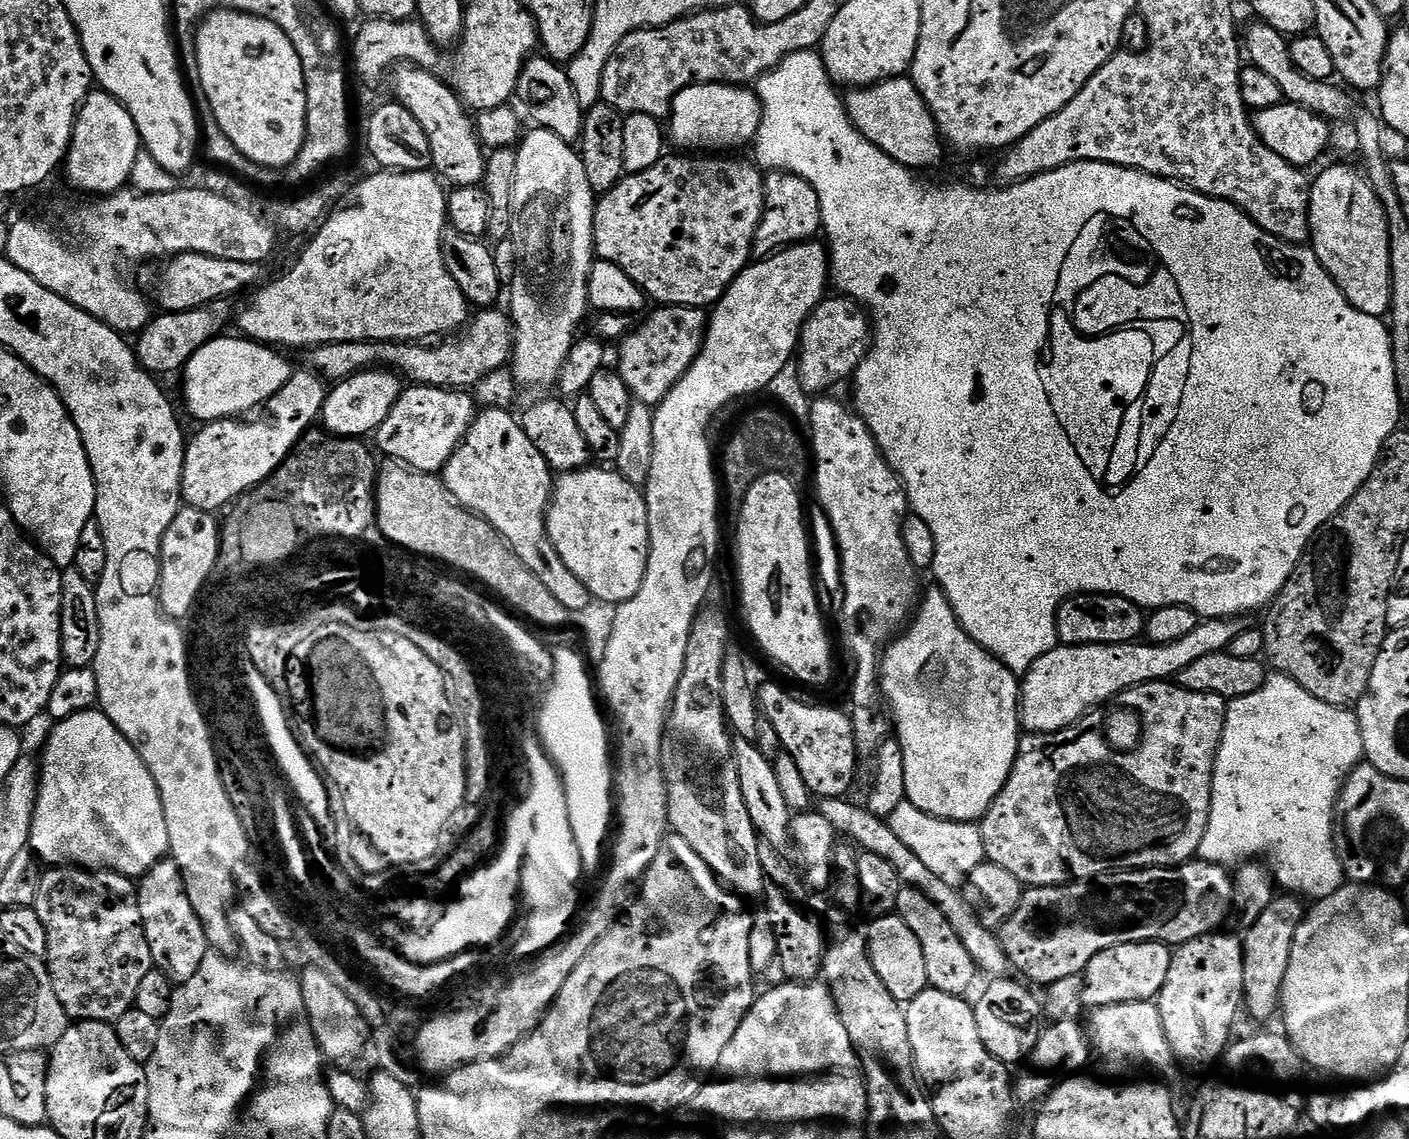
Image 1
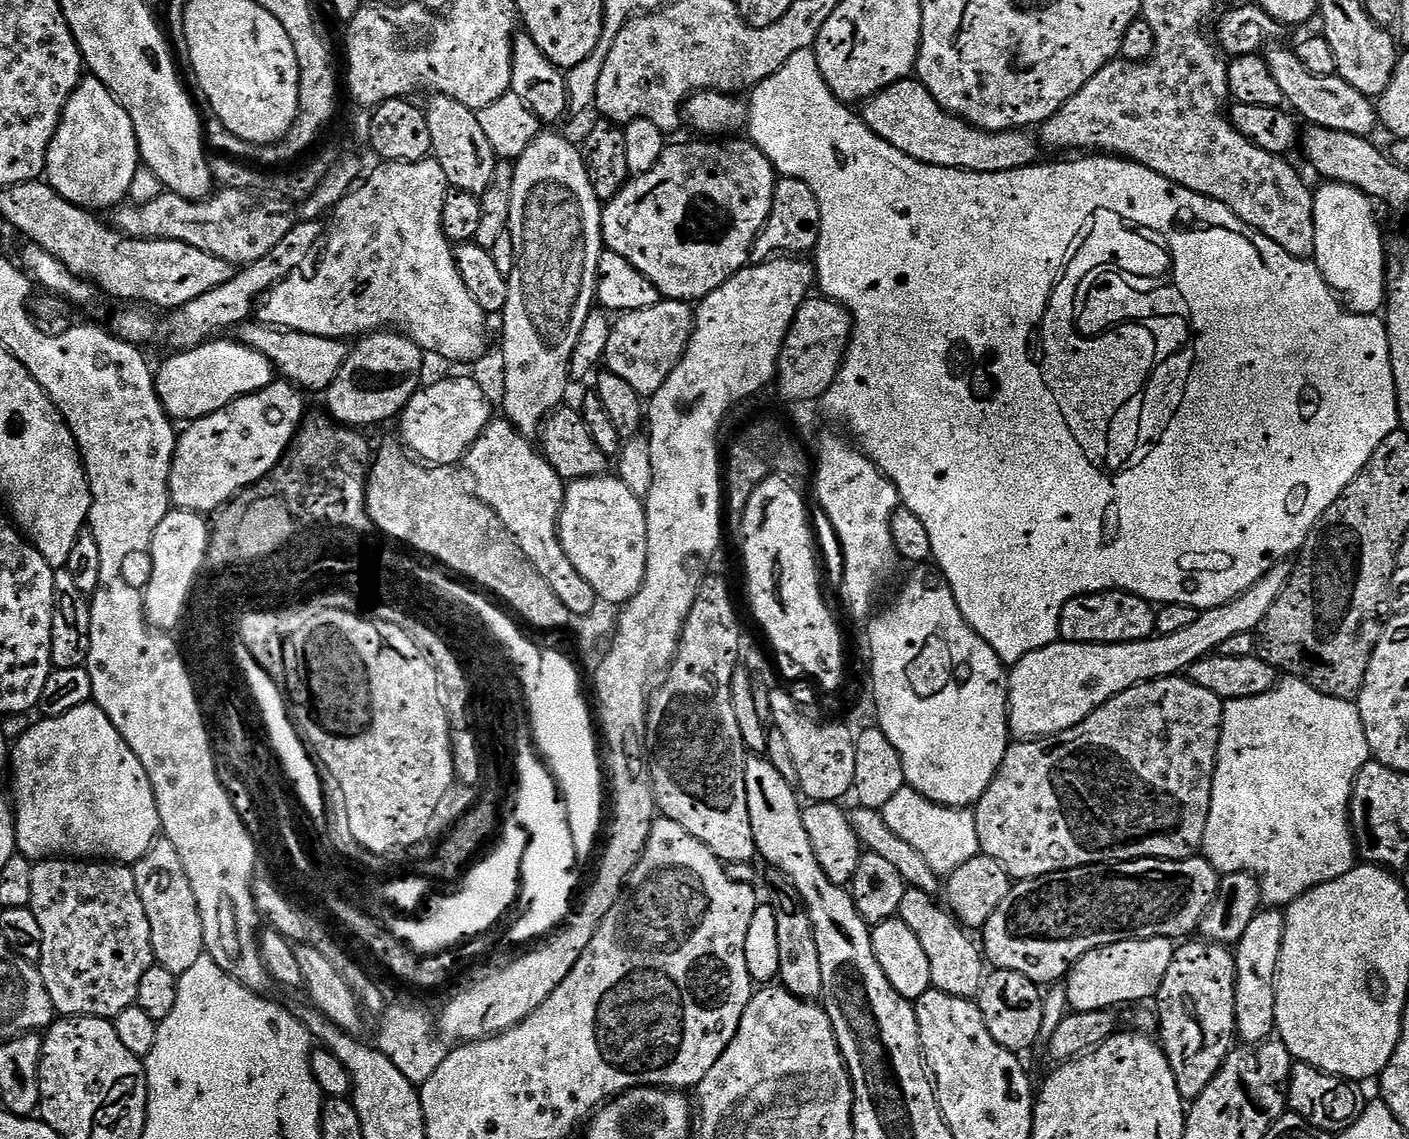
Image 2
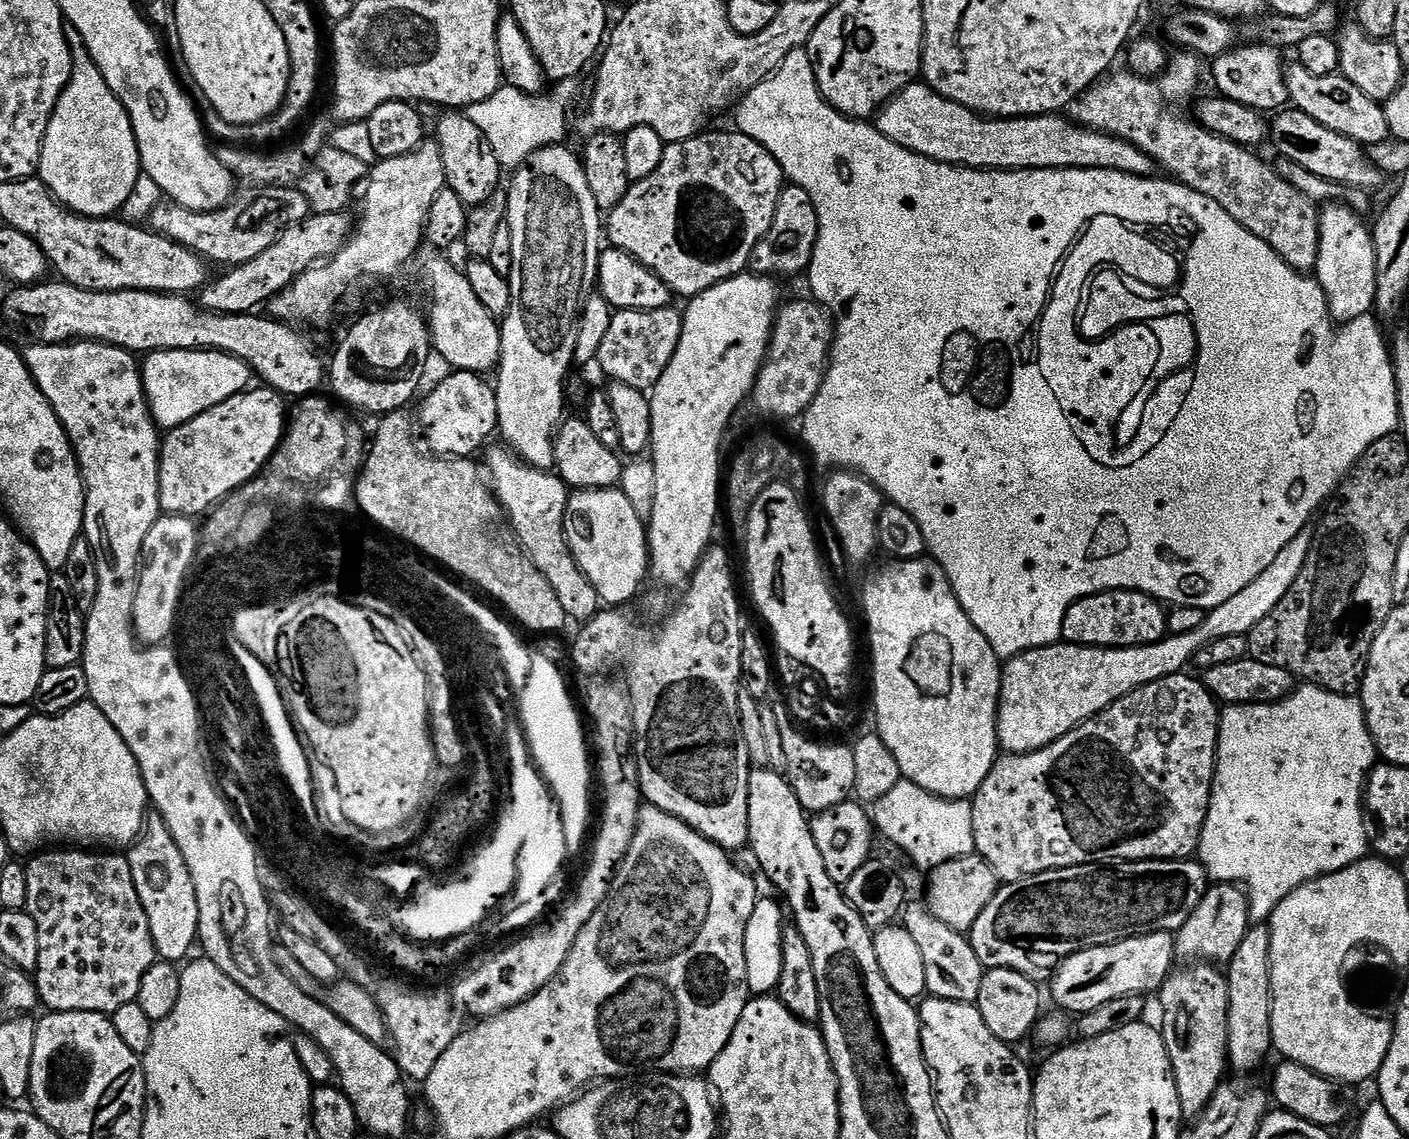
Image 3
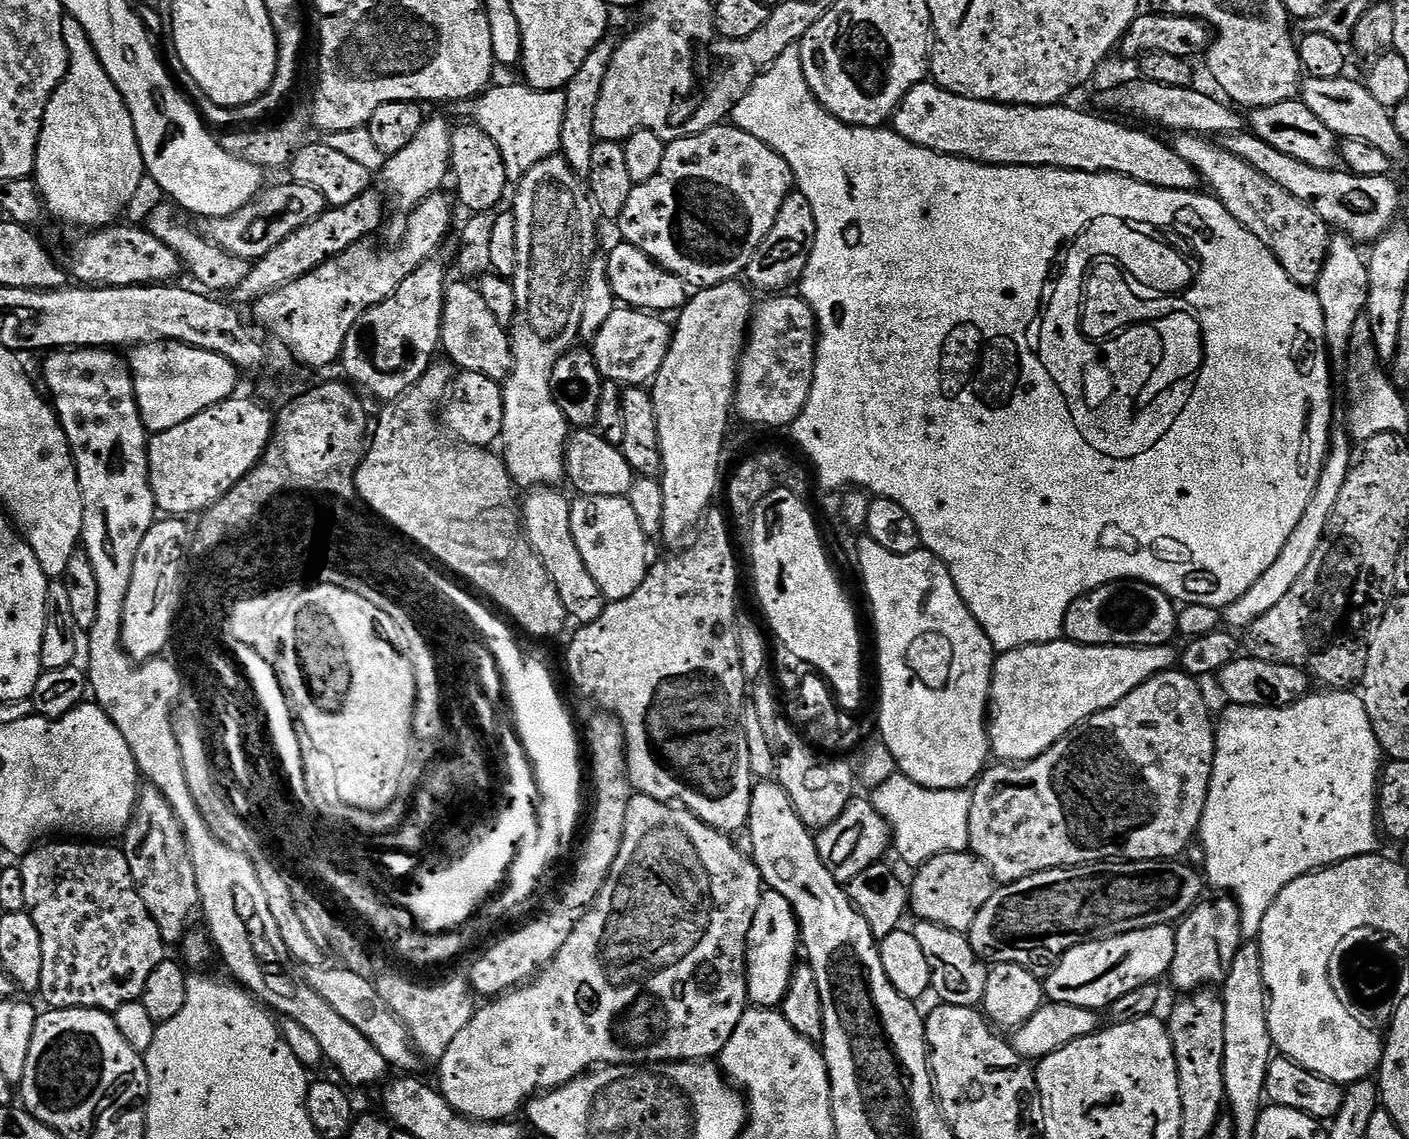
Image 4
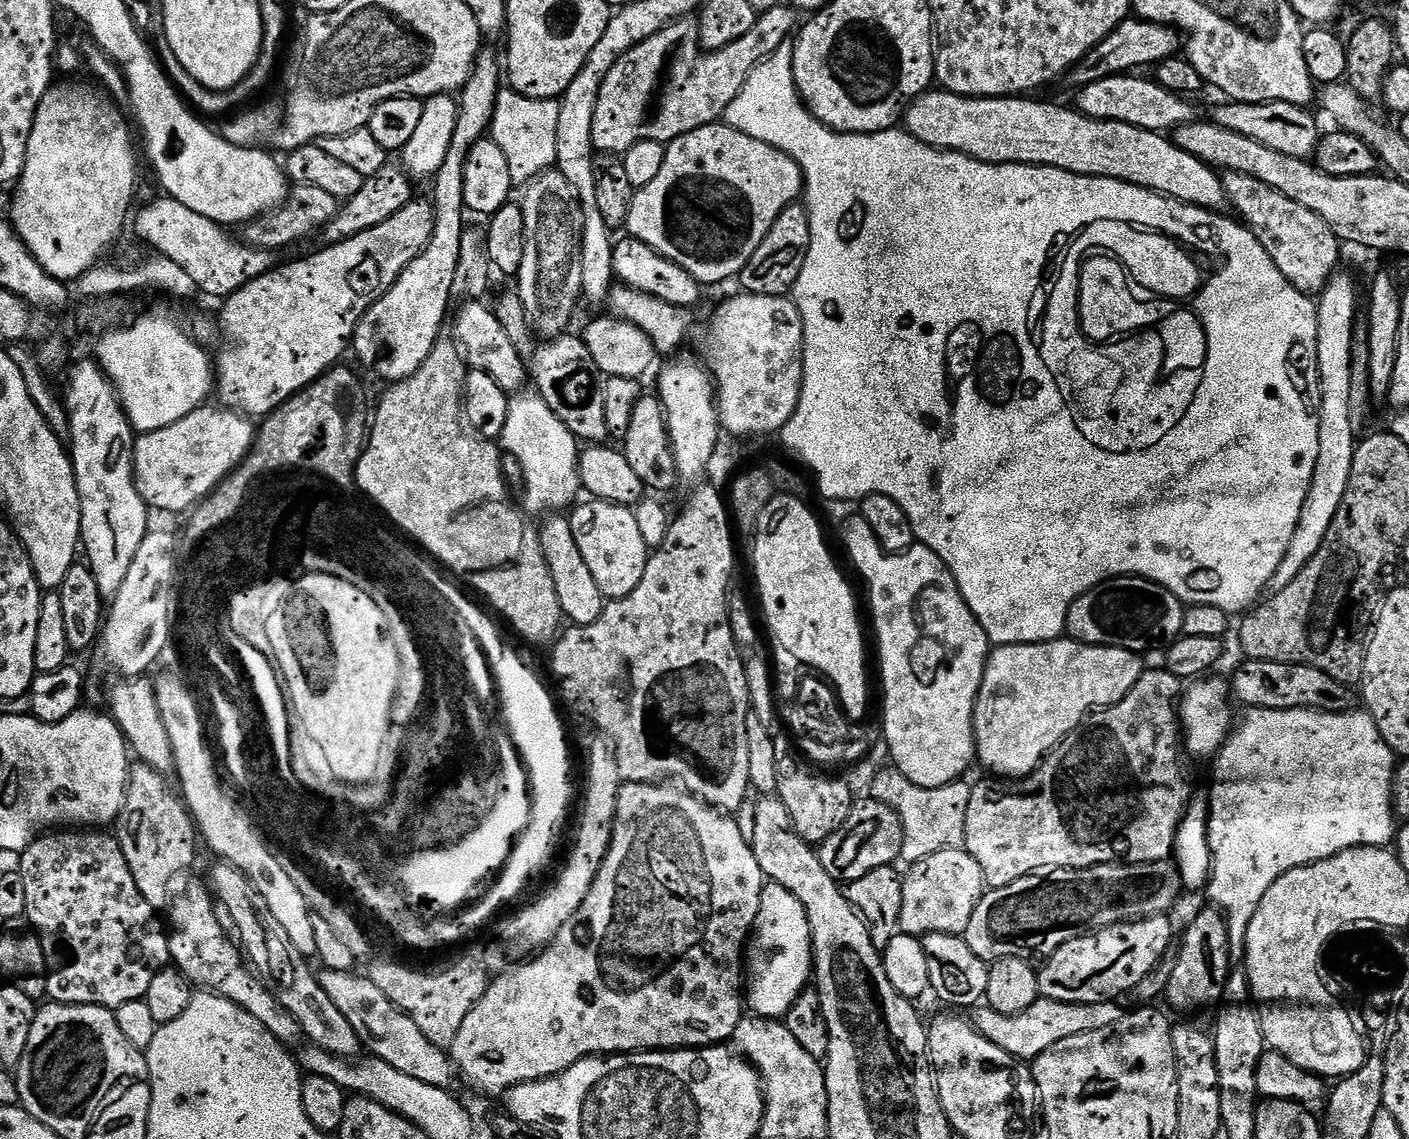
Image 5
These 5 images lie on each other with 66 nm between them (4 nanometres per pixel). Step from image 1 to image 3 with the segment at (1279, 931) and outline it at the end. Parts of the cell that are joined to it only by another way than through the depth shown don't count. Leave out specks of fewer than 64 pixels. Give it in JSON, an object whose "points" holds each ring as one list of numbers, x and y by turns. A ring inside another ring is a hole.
{"points":[[1267,923,1252,924,1242,938,1234,958,1226,965,1230,1010,1228,1011,1228,1063,1231,1071,1252,1072,1272,1047,1272,971,1270,970,1271,932]]}

